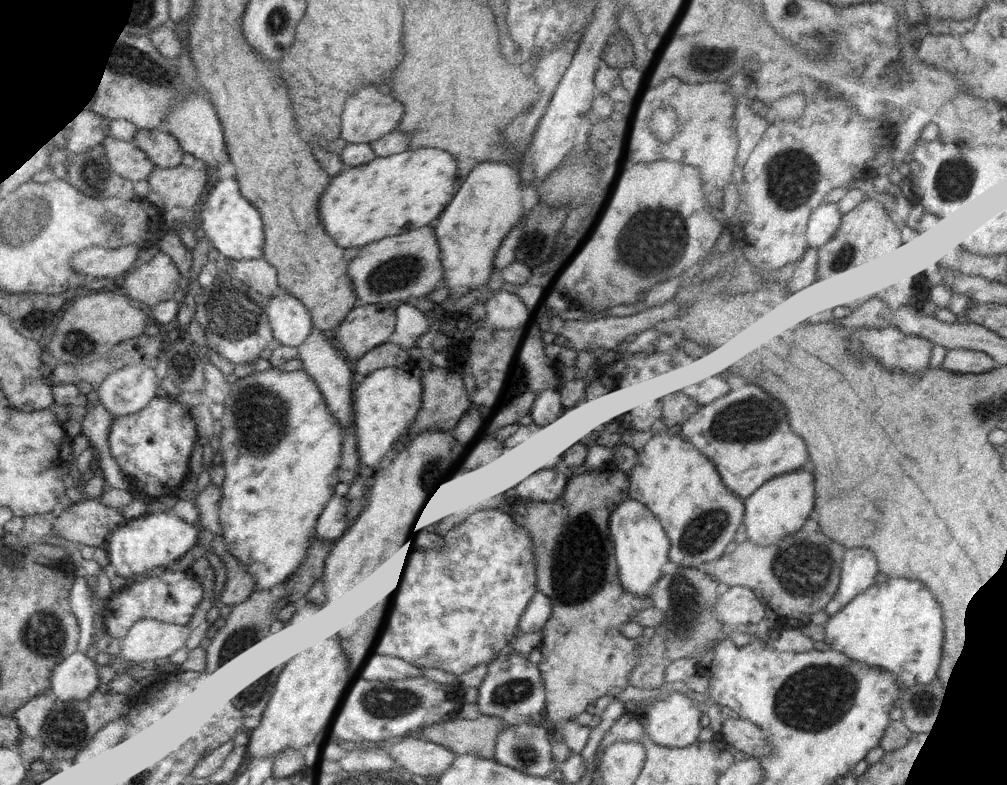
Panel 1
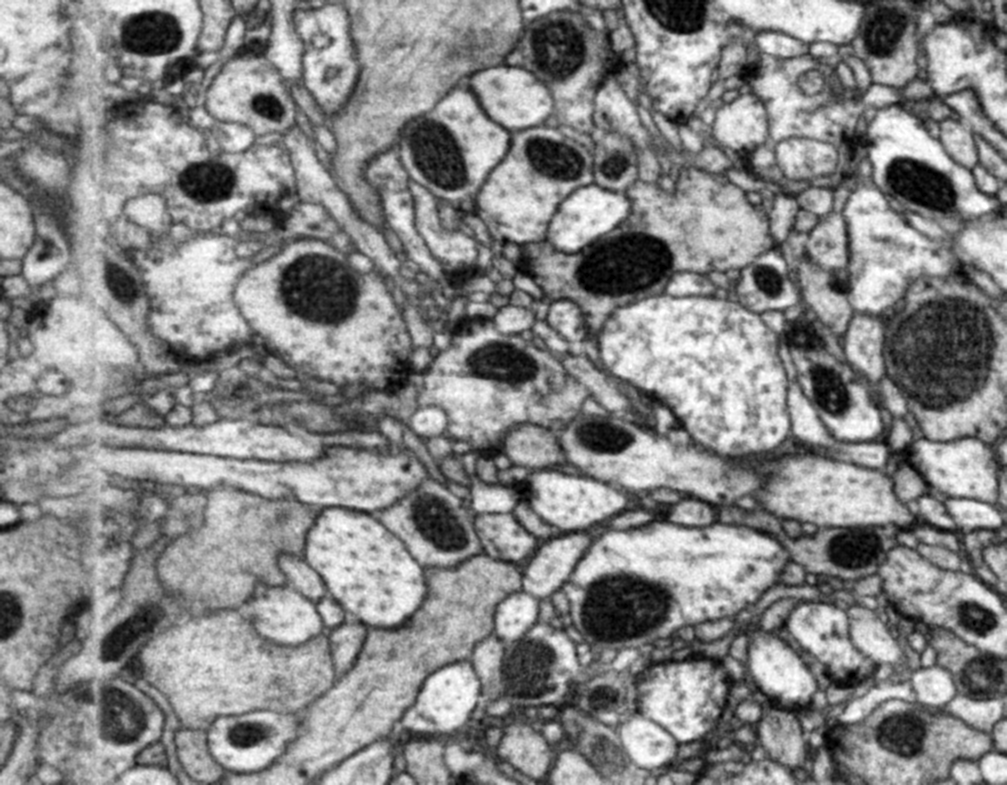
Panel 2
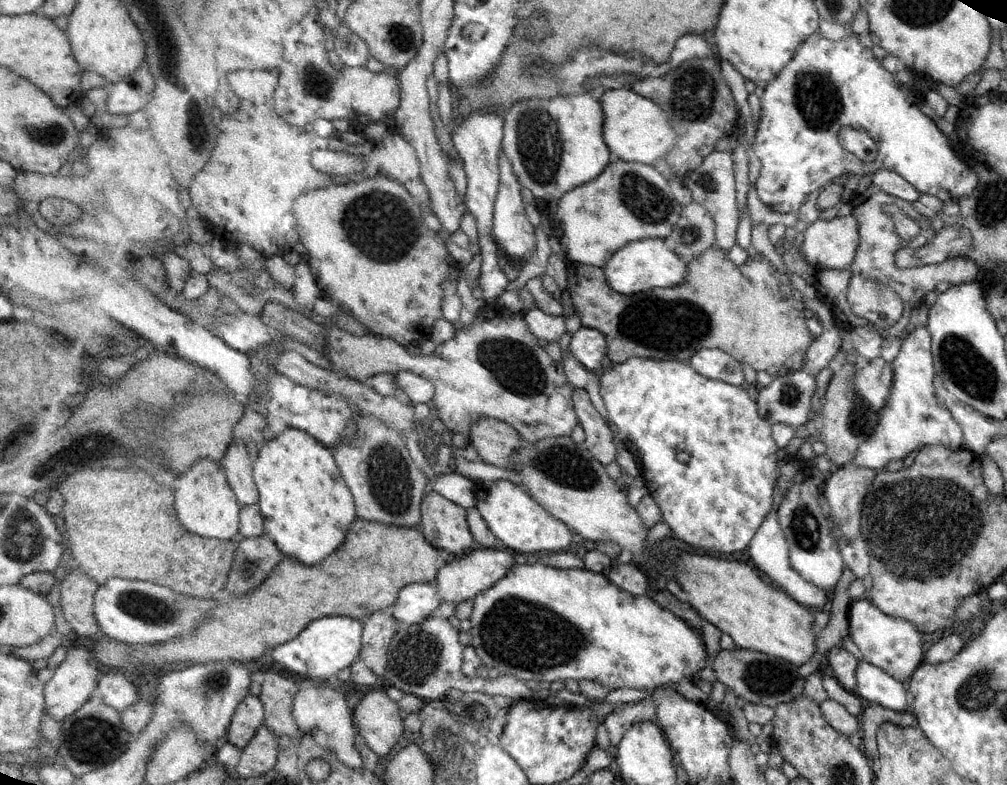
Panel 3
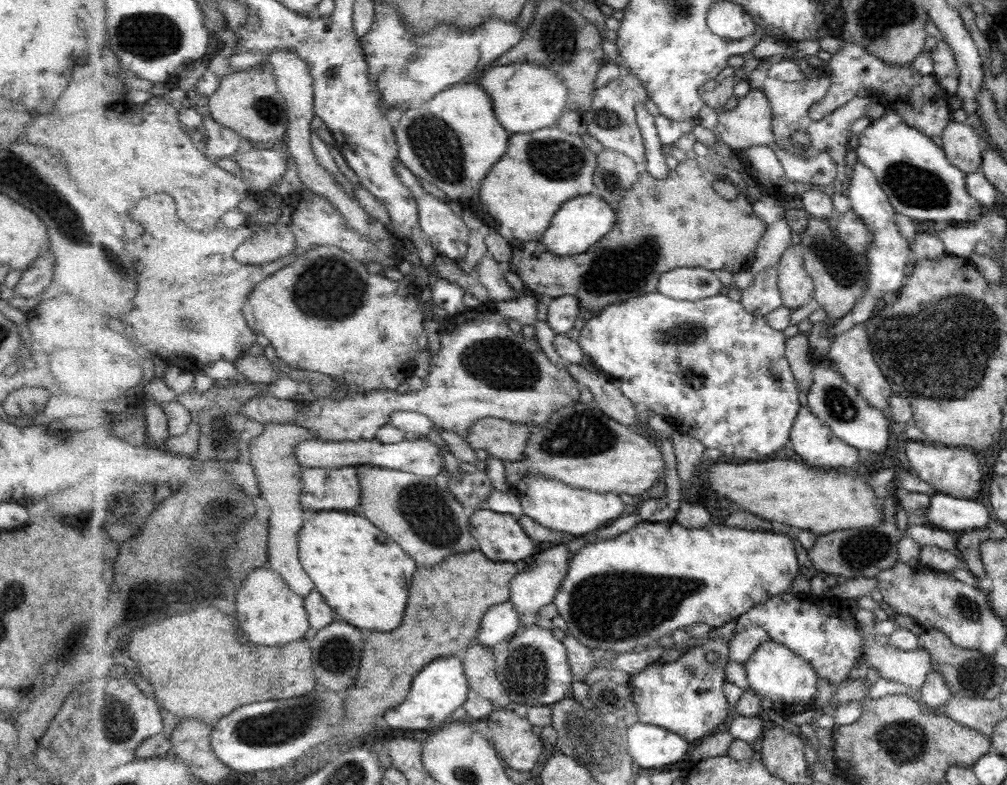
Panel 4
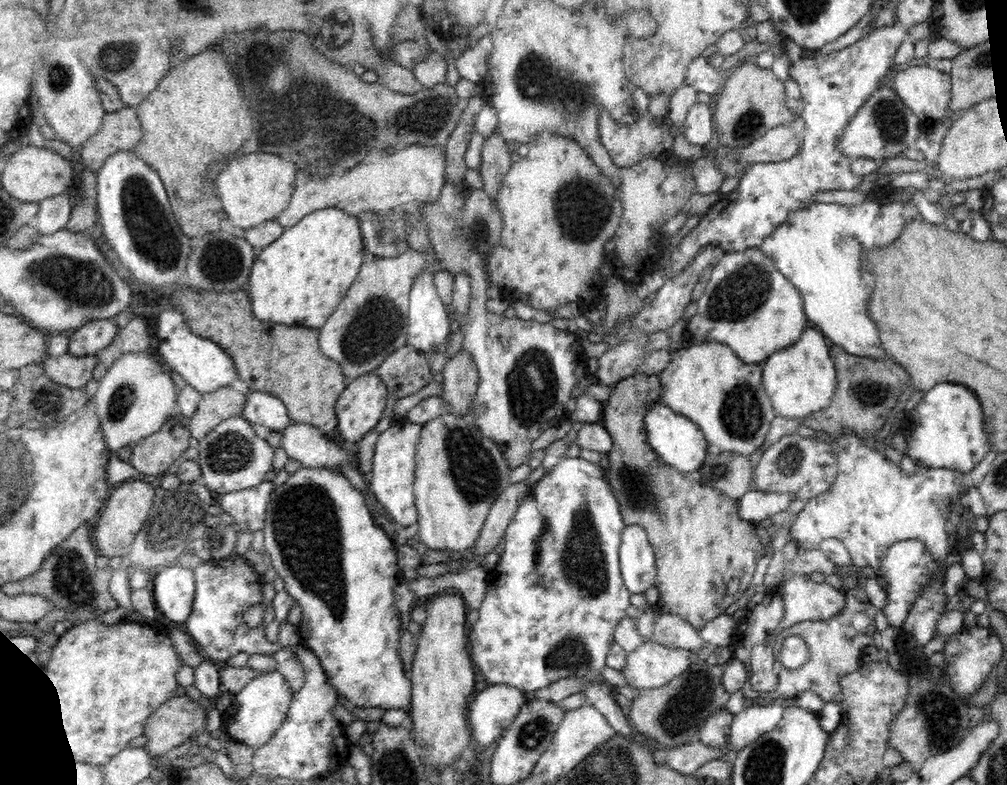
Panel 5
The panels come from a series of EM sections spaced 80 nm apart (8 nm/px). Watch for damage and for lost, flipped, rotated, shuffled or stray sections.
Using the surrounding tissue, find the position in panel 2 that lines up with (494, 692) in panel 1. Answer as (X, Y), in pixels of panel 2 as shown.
(778, 296)

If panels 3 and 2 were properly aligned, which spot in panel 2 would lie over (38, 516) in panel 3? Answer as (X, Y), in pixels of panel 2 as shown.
(126, 691)

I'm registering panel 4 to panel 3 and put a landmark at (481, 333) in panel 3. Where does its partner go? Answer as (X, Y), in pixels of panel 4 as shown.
(459, 347)

